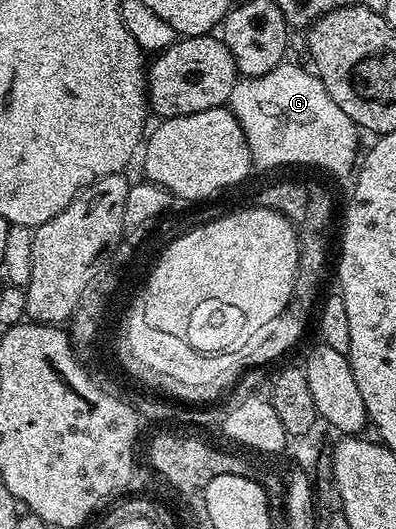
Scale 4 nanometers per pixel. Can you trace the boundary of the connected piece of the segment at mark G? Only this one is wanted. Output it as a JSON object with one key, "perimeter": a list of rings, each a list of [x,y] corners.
{"perimeter":[[[284,63],[260,77],[236,80],[229,108],[245,131],[256,166],[275,169],[278,165],[315,165],[319,161],[321,168],[339,177],[356,168],[360,130],[329,99],[325,87],[310,68]]]}

